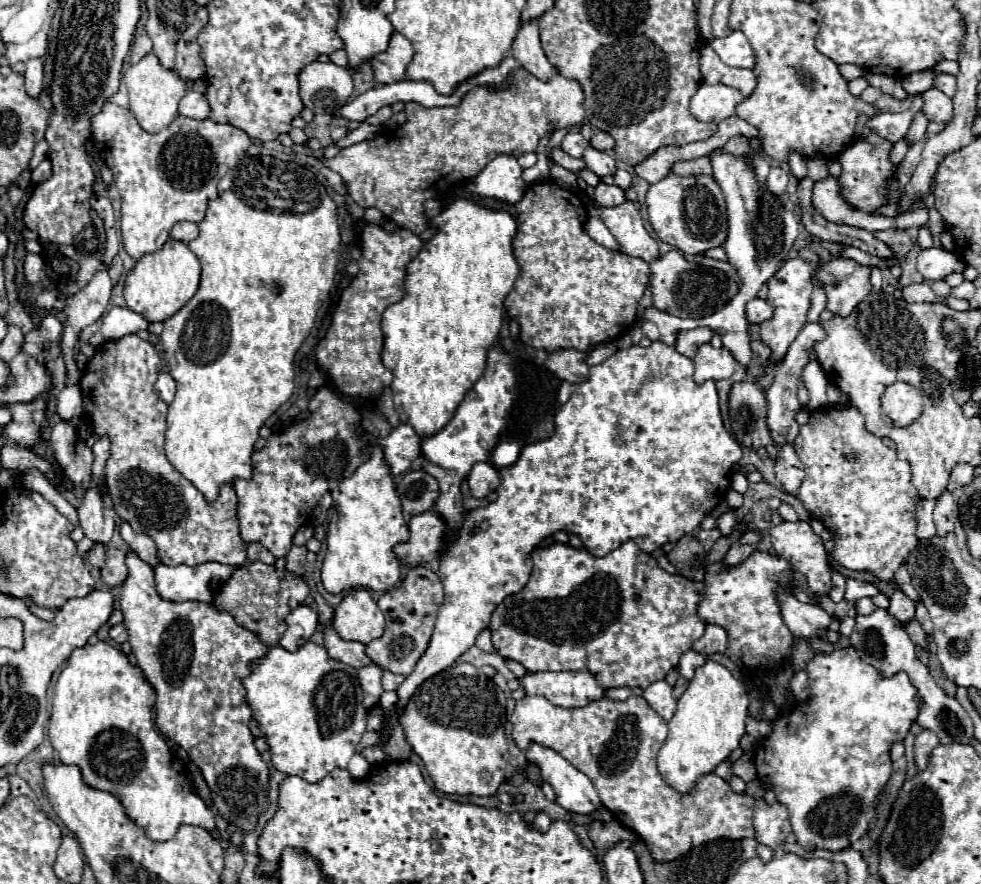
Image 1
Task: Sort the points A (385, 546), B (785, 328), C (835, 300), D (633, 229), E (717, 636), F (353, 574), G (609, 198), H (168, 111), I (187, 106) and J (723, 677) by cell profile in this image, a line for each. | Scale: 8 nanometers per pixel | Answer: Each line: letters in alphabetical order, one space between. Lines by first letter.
A F
B
C
D
E
G
H
I
J

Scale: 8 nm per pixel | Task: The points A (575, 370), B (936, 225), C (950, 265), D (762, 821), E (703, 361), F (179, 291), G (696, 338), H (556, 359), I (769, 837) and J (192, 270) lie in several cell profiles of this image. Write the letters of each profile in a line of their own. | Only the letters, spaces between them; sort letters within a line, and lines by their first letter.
A H
B
C
D I
E
F J
G

